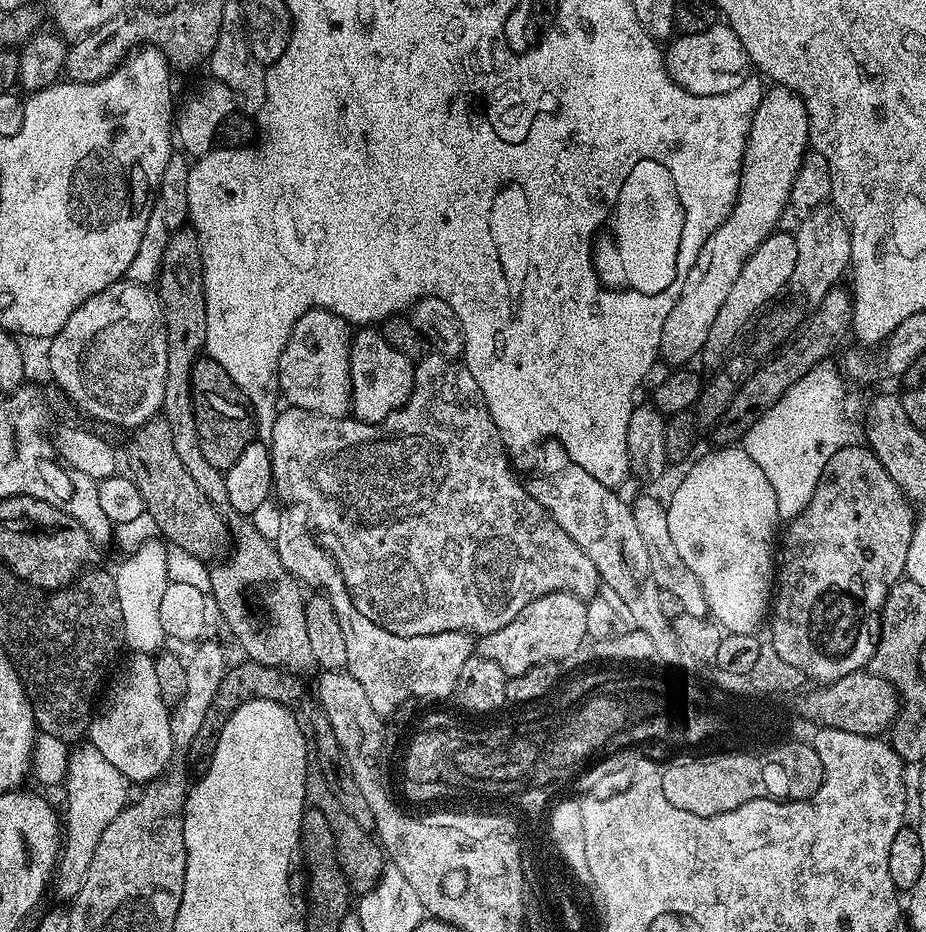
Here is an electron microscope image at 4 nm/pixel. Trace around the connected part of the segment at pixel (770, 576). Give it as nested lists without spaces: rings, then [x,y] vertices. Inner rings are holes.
[[[716,446],[716,449],[714,449],[713,452],[706,453],[705,456],[701,458],[701,460],[693,459],[691,461],[691,464],[693,463],[692,469],[690,469],[689,472],[681,478],[680,485],[678,485],[677,488],[674,489],[672,492],[672,497],[667,497],[666,507],[668,510],[668,521],[670,522],[670,538],[674,538],[674,546],[678,546],[678,554],[682,554],[682,562],[686,562],[686,566],[690,566],[690,570],[694,570],[694,574],[702,582],[702,586],[706,590],[709,613],[711,613],[711,615],[715,617],[721,629],[723,629],[725,633],[733,632],[734,634],[750,634],[751,636],[754,636],[761,631],[759,628],[762,627],[763,624],[765,627],[766,617],[769,615],[770,605],[773,603],[774,600],[774,585],[778,579],[778,556],[777,553],[774,554],[772,553],[772,551],[774,551],[775,548],[777,551],[778,548],[778,532],[776,536],[776,523],[781,523],[782,517],[780,514],[780,503],[776,501],[776,491],[774,491],[774,489],[772,489],[772,487],[770,486],[770,478],[766,478],[766,474],[762,474],[762,466],[758,466],[758,462],[754,462],[754,458],[750,458],[750,454],[743,447],[736,447],[740,446]]]

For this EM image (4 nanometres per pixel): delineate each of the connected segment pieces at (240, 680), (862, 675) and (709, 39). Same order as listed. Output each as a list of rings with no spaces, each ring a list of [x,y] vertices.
[[[251,662],[243,663],[238,665],[237,668],[236,665],[229,667],[227,674],[222,678],[222,686],[218,686],[218,690],[214,694],[216,708],[210,708],[206,714],[206,722],[202,722],[202,730],[200,732],[216,736],[218,732],[216,720],[222,720],[226,723],[228,717],[224,715],[224,712],[228,712],[228,708],[237,708],[248,700],[269,700],[270,702],[278,702],[283,708],[290,710],[290,714],[294,714],[294,718],[302,732],[308,732],[306,750],[312,748],[312,752],[318,754],[318,746],[316,745],[318,712],[314,707],[314,696],[310,691],[309,685],[307,688],[303,684],[304,680],[299,675],[276,669],[274,666],[264,666]]]
[[[869,670],[846,674],[846,678],[813,689],[809,696],[799,697],[796,708],[802,715],[809,716],[813,725],[822,728],[841,728],[850,734],[879,737],[891,729],[893,720],[900,714],[901,699],[895,686]]]
[[[726,22],[711,24],[698,34],[677,35],[668,45],[664,52],[664,64],[668,67],[670,78],[674,78],[674,82],[690,94],[702,94],[709,98],[714,94],[730,94],[730,90],[742,86],[749,79],[750,61],[746,50],[738,34],[734,34]]]

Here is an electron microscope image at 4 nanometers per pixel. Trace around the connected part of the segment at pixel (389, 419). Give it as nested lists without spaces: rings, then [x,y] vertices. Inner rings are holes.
[[[429,354],[415,365],[414,387],[408,401],[394,414],[390,414],[382,422],[367,424],[355,418],[323,416],[314,410],[302,410],[284,406],[277,411],[274,430],[270,437],[272,453],[272,483],[277,493],[288,499],[293,505],[304,509],[318,533],[318,539],[338,562],[338,570],[342,570],[342,578],[346,578],[346,586],[354,606],[370,618],[378,626],[390,630],[390,634],[399,636],[425,636],[426,634],[442,634],[443,632],[467,632],[477,637],[490,634],[494,630],[502,630],[506,622],[518,615],[518,610],[531,600],[542,598],[551,592],[573,592],[581,598],[592,598],[601,591],[602,581],[594,562],[586,558],[586,554],[558,526],[558,522],[528,492],[525,481],[519,480],[508,465],[509,453],[504,446],[498,426],[494,426],[494,418],[490,418],[490,410],[482,398],[482,390],[478,382],[474,382],[474,374],[459,359]]]

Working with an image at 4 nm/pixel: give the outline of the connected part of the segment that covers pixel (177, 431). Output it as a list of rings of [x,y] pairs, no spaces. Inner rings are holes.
[[[191,226],[177,228],[164,243],[164,253],[160,259],[160,274],[158,277],[158,295],[160,304],[164,307],[164,325],[168,331],[168,366],[166,368],[166,398],[162,409],[162,418],[170,426],[170,439],[174,441],[174,450],[186,466],[186,474],[194,478],[198,490],[206,494],[206,498],[214,505],[227,505],[226,482],[224,473],[219,472],[202,455],[202,445],[198,442],[198,422],[194,418],[194,398],[192,397],[192,367],[201,359],[206,342],[206,294],[204,293],[204,256],[200,252],[200,239]]]

